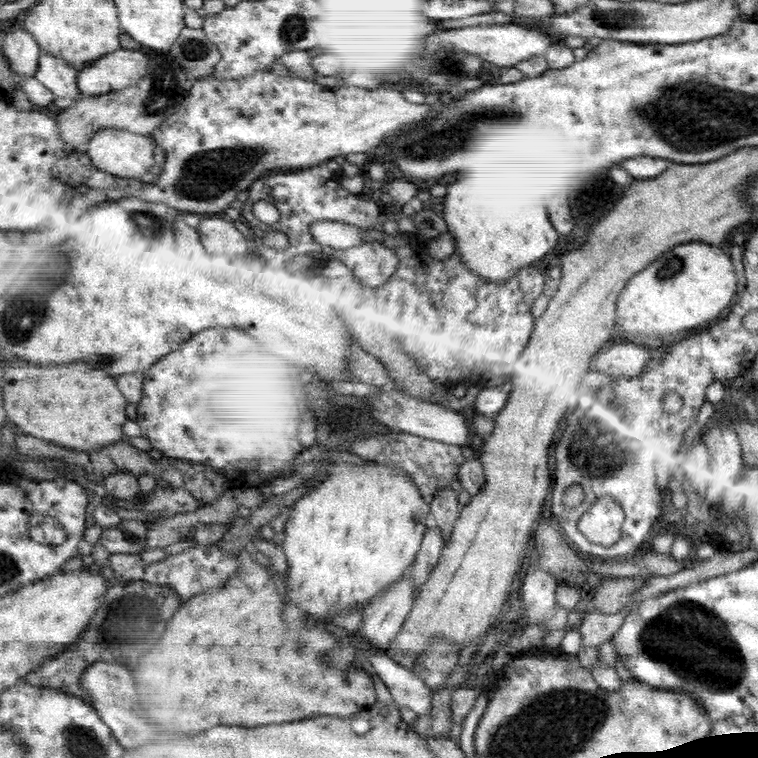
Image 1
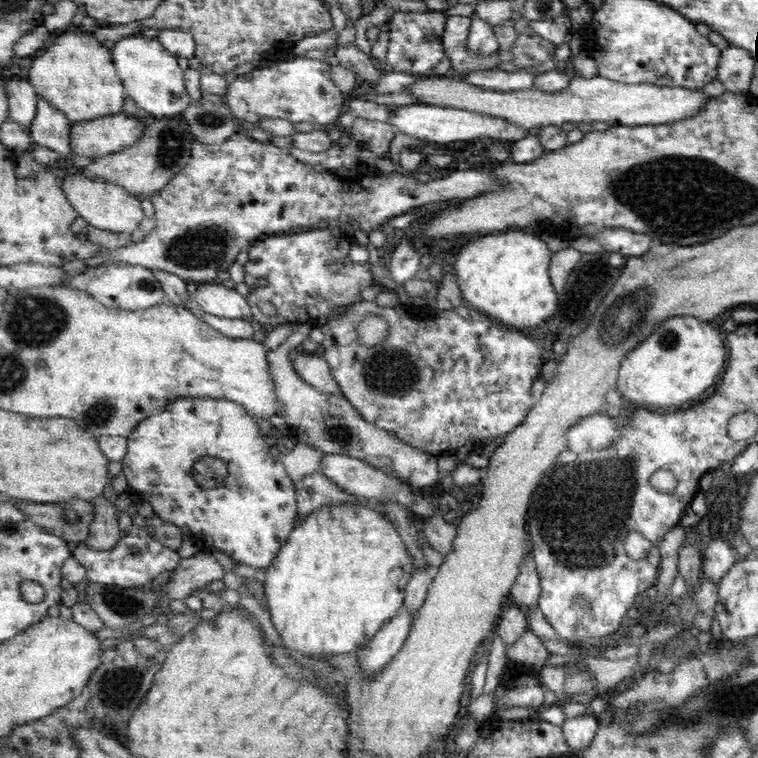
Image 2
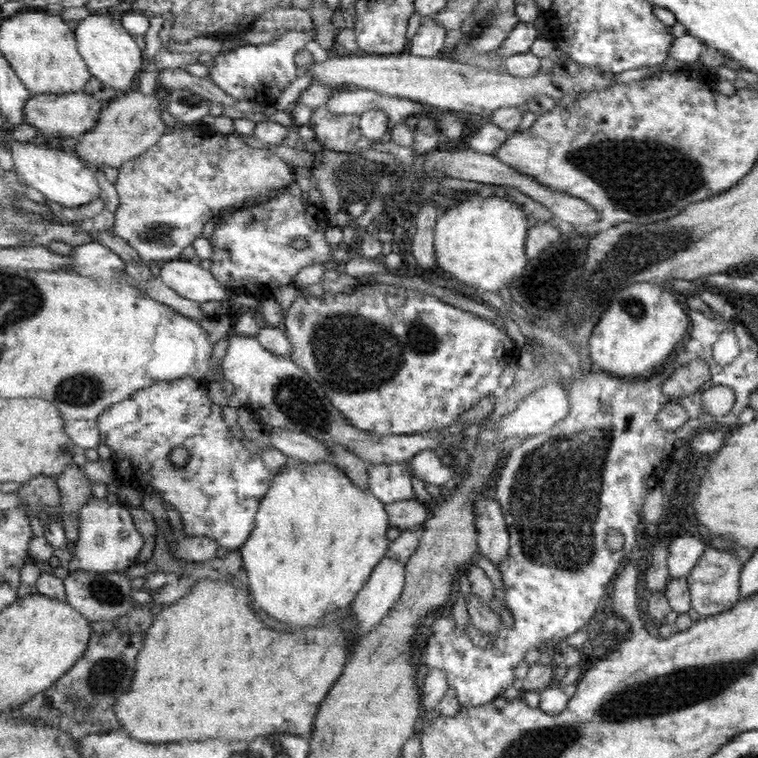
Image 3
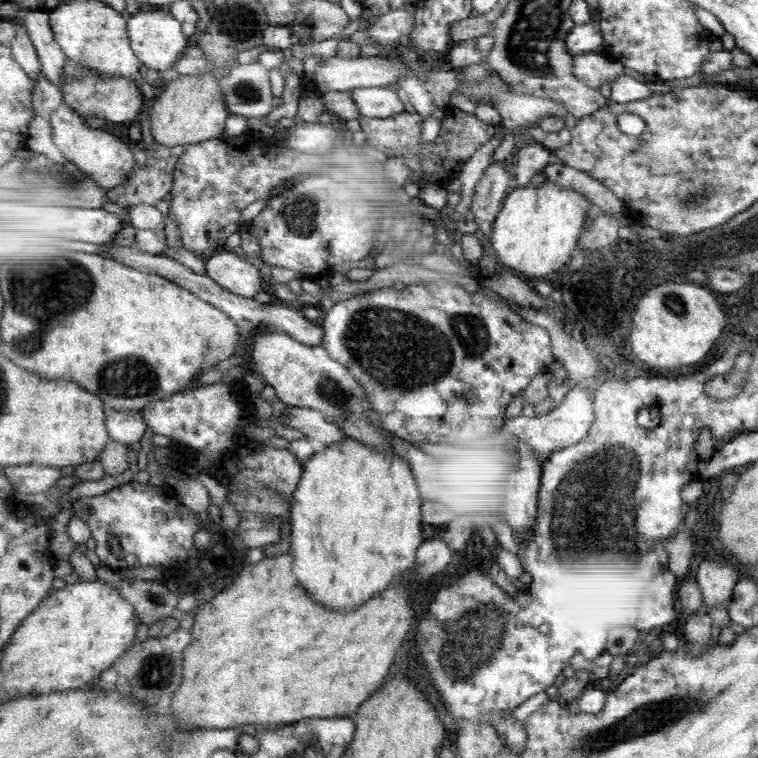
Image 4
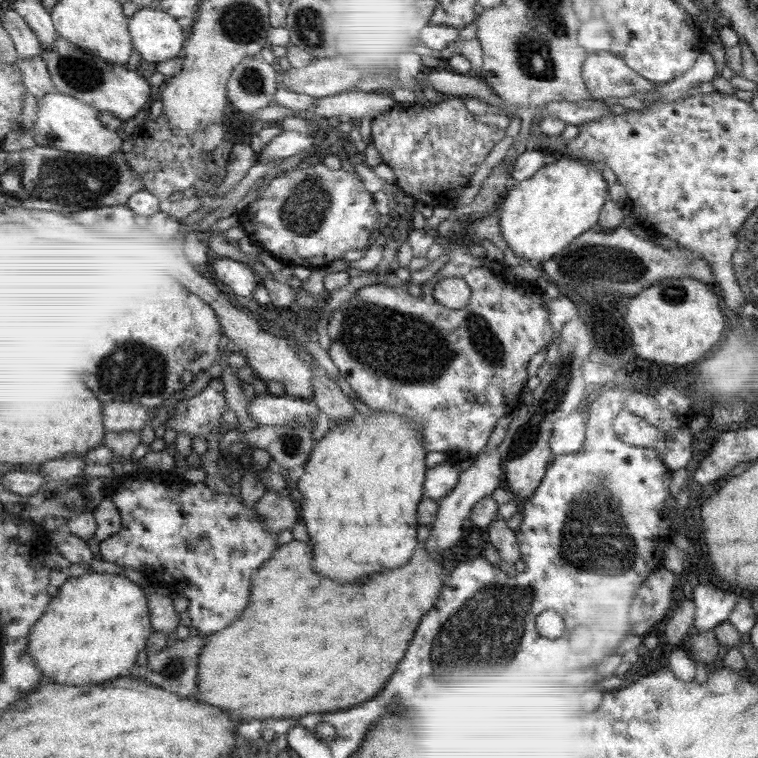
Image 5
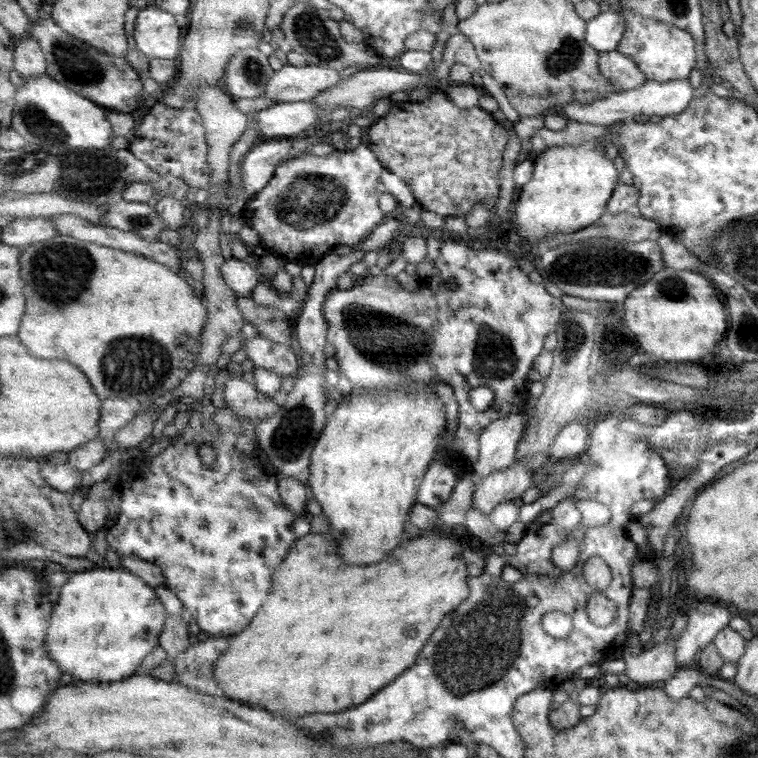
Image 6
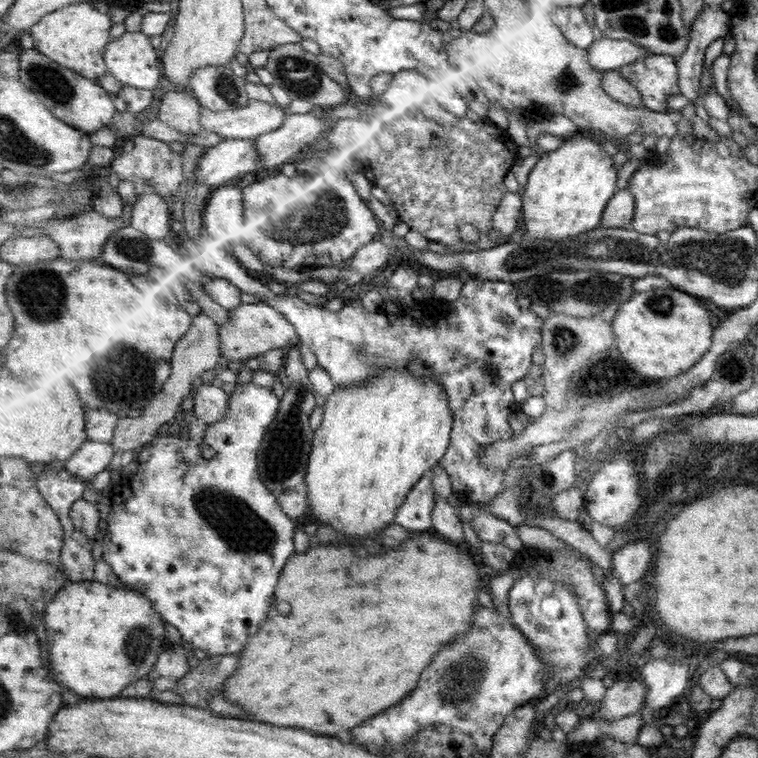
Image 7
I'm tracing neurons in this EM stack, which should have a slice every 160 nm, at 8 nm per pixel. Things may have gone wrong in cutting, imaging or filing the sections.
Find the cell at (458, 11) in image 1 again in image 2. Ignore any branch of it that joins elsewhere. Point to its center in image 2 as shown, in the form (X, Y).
(495, 80)

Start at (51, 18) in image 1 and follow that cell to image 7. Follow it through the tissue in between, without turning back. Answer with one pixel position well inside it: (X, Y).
(78, 37)

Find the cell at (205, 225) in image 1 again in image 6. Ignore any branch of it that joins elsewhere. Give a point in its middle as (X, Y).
(239, 276)

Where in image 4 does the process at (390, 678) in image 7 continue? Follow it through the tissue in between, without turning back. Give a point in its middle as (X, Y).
(263, 654)

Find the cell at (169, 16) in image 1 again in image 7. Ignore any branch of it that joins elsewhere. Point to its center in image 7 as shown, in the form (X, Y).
(131, 59)

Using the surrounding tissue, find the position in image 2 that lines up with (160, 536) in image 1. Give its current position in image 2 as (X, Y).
(136, 599)

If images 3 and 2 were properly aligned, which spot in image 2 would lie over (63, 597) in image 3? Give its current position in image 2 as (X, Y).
(92, 612)

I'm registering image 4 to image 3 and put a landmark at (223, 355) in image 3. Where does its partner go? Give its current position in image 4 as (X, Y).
(266, 351)

